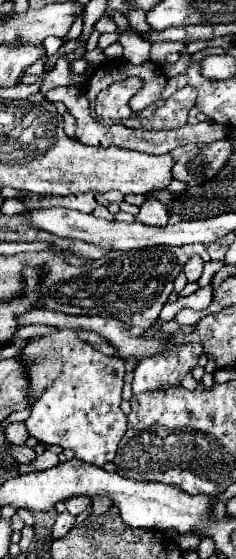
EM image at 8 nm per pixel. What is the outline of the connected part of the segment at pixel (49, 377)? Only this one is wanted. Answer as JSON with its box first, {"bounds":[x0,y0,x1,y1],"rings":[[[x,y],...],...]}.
{"bounds":[19,330,127,466],"rings":[[[57,330],[51,336],[33,340],[19,352],[19,356],[27,360],[27,368],[31,368],[31,388],[35,388],[35,404],[31,404],[31,416],[25,424],[29,434],[37,438],[37,442],[71,448],[75,452],[75,458],[93,466],[103,466],[105,462],[113,462],[117,444],[127,432],[127,416],[119,408],[125,362],[117,356],[103,356],[89,344],[81,342],[75,334],[77,332],[73,330]]]}

